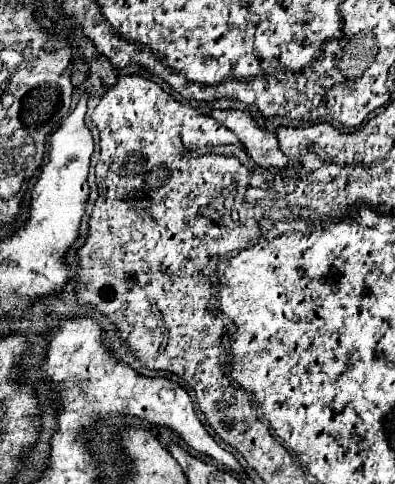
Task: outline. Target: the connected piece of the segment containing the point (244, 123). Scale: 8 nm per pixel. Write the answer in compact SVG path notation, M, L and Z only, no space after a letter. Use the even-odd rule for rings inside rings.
M228 109L228 111L212 111L210 115L238 135L238 139L246 147L246 153L250 153L252 161L258 167L264 167L264 169L288 167L288 157L282 153L276 135L270 135L264 129L260 129L254 123L250 111Z

